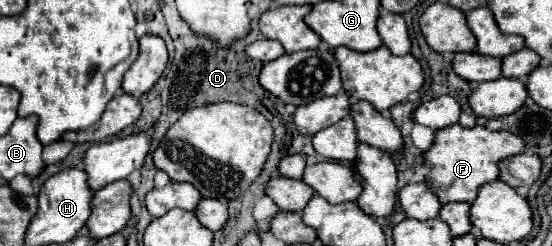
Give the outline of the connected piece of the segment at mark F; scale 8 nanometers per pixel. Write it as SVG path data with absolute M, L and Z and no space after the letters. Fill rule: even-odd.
M452 124L444 130L436 132L434 146L424 152L424 160L432 164L432 172L428 180L436 190L442 204L448 202L467 202L472 204L478 196L478 188L482 184L494 182L500 178L500 160L526 152L526 142L518 134L508 130L492 132L484 126L462 128L460 124Z

